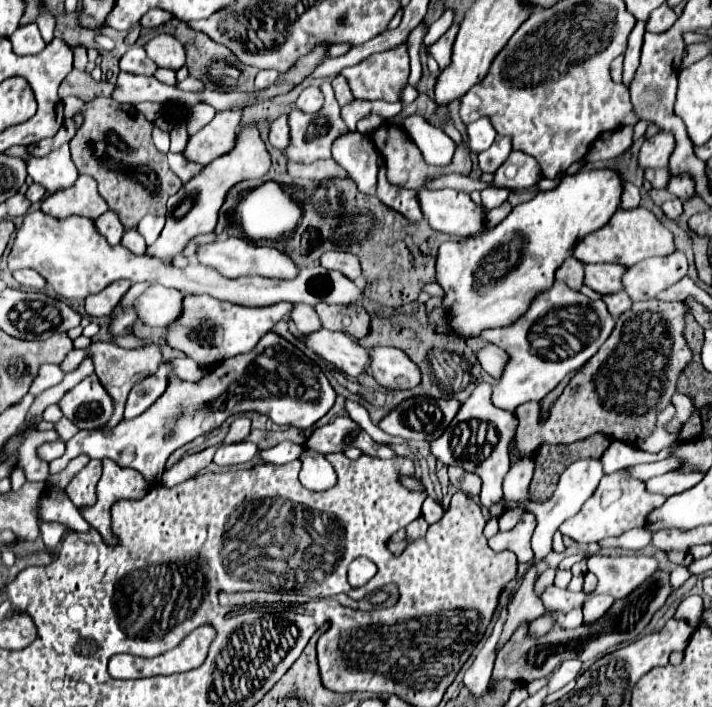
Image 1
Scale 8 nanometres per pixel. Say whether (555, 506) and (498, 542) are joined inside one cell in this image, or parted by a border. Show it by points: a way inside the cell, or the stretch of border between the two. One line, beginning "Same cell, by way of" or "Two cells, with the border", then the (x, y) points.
Two cells, with the border (525, 511), (533, 513), (533, 516), (536, 516), (537, 519), (537, 525), (534, 529), (534, 534), (531, 538), (531, 549), (534, 552), (533, 560)

